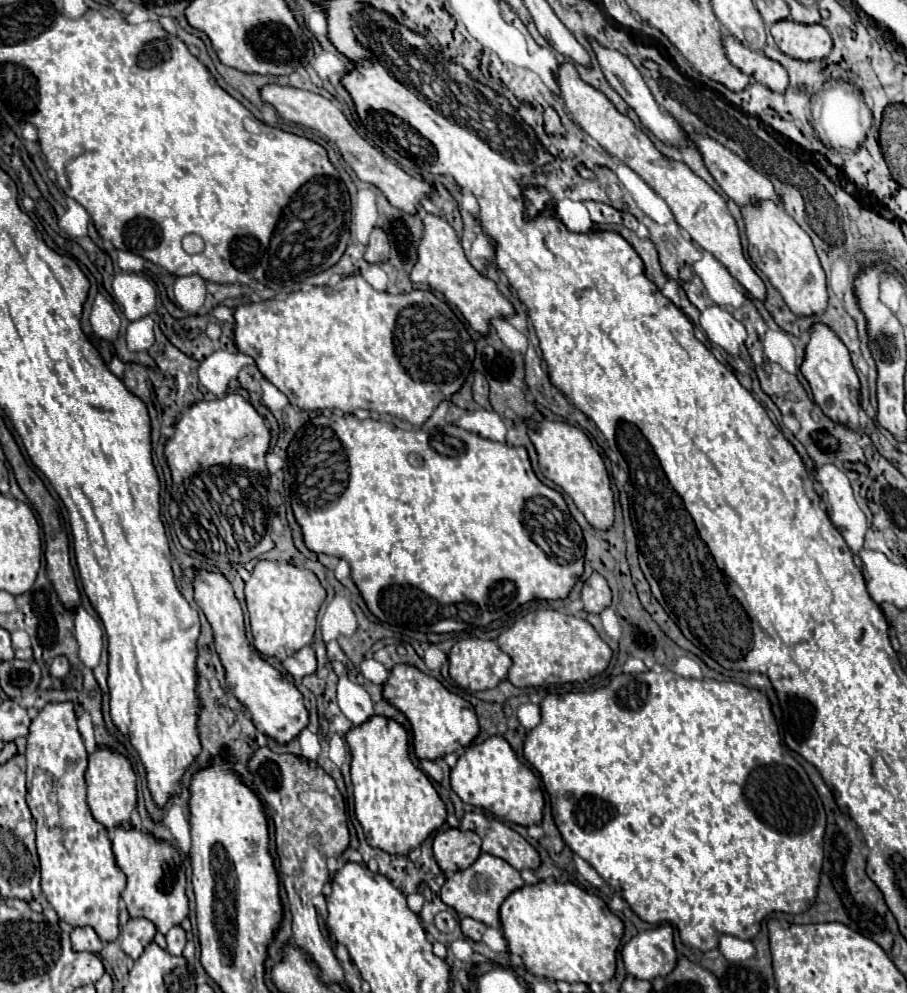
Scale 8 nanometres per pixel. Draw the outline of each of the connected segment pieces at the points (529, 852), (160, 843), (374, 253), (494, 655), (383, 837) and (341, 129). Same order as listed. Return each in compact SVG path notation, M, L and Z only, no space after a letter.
M466 812L462 818L462 830L472 830L482 838L482 850L506 860L516 870L538 870L538 852L510 826L484 814Z
M134 826L114 828L108 832L116 864L120 864L122 872L128 878L126 890L122 892L122 900L128 906L132 918L148 918L156 924L158 932L166 934L172 926L180 924L188 916L188 896L186 896L186 866L184 856L178 848L174 848L168 840L160 840L150 832L138 830Z
M374 228L372 234L370 234L370 242L368 242L368 248L366 248L366 254L364 258L372 264L380 264L380 262L386 262L388 260L388 236L382 228Z
M466 638L452 646L448 654L450 676L466 690L490 690L506 680L512 658L494 640Z
M374 714L366 722L352 726L346 742L352 756L354 812L368 844L388 854L408 854L444 824L446 806L428 776L412 764L406 728L396 720Z
M268 84L268 86L262 88L262 98L268 100L284 120L302 124L306 128L314 128L314 130L322 132L324 136L328 136L340 148L342 158L352 166L356 176L362 182L370 182L370 184L378 186L392 206L396 206L396 208L400 208L408 214L418 214L418 210L422 208L422 200L432 196L432 192L434 192L432 184L412 178L398 164L388 160L382 150L374 148L368 140L364 140L352 128L352 124L346 120L342 110L336 108L328 98L324 98L320 94L314 94L314 92L308 92L308 90L298 90L298 88L288 88L288 86L274 86L274 84Z

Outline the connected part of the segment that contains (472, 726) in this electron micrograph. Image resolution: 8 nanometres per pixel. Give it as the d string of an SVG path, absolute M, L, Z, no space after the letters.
M398 664L396 668L392 668L390 678L384 684L384 698L388 698L410 720L414 734L414 752L420 760L438 760L446 754L458 752L466 748L480 732L478 718L470 702L466 702L458 694L452 694L436 678L408 664Z

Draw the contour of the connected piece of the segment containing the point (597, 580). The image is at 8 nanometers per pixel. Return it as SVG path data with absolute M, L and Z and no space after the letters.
M592 574L582 590L582 602L584 610L592 614L600 614L604 608L612 604L612 590L608 588L608 582L600 574Z

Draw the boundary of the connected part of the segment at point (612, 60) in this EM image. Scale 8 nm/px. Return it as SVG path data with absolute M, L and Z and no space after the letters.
M588 36L588 44L590 44L592 50L596 52L596 58L598 58L598 62L600 62L600 68L602 68L608 84L610 84L610 86L626 100L626 104L638 114L640 122L642 122L656 138L660 138L662 142L668 142L668 144L674 144L674 146L686 146L686 144L688 144L688 138L686 138L684 128L682 128L670 114L662 114L662 112L660 112L654 96L650 94L648 86L644 84L638 68L628 60L628 56L624 56L624 54L620 54L620 52L616 52L616 50L610 50L610 48L606 48L606 46L602 46L602 44L600 44L598 40L594 40L592 36Z

